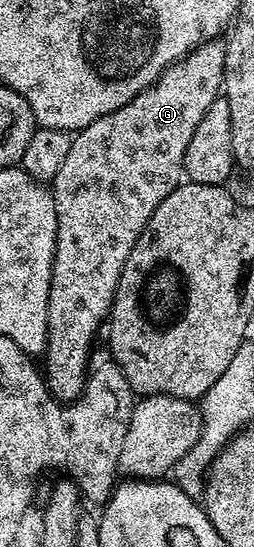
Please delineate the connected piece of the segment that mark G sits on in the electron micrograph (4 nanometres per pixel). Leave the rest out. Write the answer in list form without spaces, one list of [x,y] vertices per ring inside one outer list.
[[[220,40],[203,42],[201,46],[195,46],[185,58],[179,58],[173,66],[168,66],[162,72],[162,76],[158,76],[158,80],[154,85],[146,87],[142,92],[138,92],[138,96],[134,96],[134,100],[130,100],[130,104],[122,104],[122,108],[118,108],[114,112],[110,112],[106,116],[94,120],[94,124],[90,124],[84,130],[79,131],[72,139],[70,152],[66,152],[66,160],[62,160],[62,168],[58,168],[58,172],[52,178],[50,189],[54,196],[54,212],[56,213],[56,220],[58,222],[58,232],[56,233],[54,264],[52,265],[52,275],[50,276],[48,348],[42,355],[42,361],[44,361],[44,366],[42,362],[42,373],[44,375],[44,381],[48,384],[48,393],[61,404],[75,402],[83,394],[84,383],[87,382],[90,373],[88,361],[92,358],[92,341],[95,340],[96,333],[99,330],[101,333],[102,327],[109,317],[112,300],[116,296],[116,289],[118,288],[118,280],[120,279],[122,268],[126,264],[126,260],[130,256],[130,252],[134,248],[138,236],[146,228],[146,224],[150,220],[154,208],[158,208],[158,204],[162,204],[162,200],[166,200],[166,196],[170,196],[172,189],[180,185],[186,147],[190,144],[191,138],[194,137],[194,128],[198,128],[198,124],[202,121],[202,116],[206,116],[206,108],[210,108],[210,104],[214,104],[214,100],[221,97],[224,84],[224,65],[226,64],[224,47],[225,43]]]

